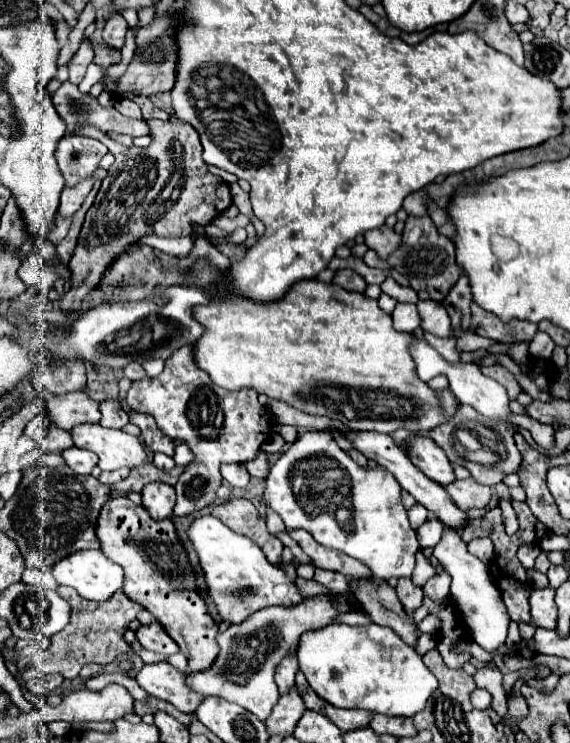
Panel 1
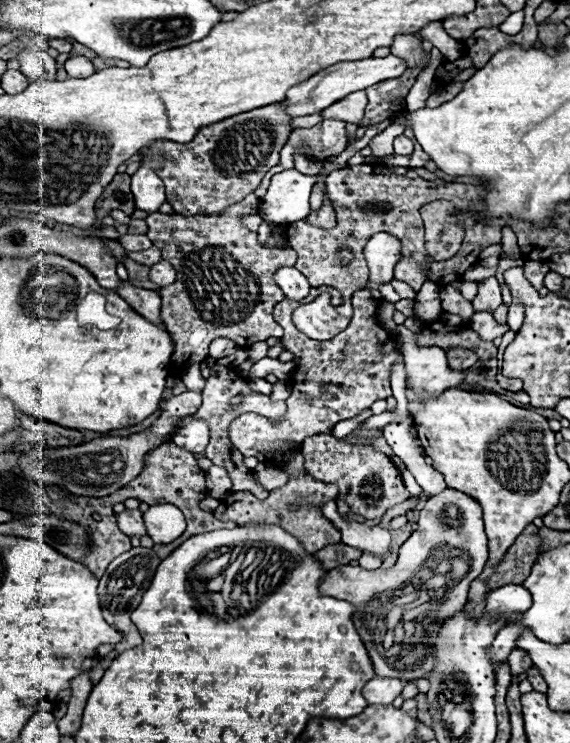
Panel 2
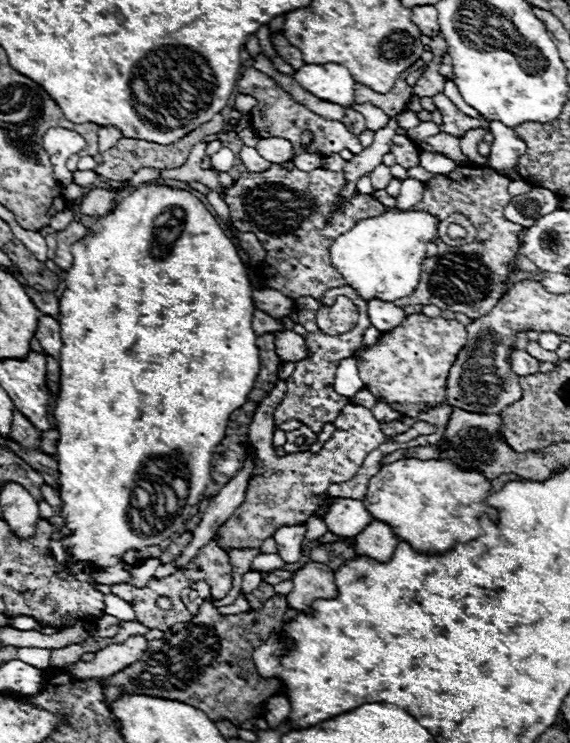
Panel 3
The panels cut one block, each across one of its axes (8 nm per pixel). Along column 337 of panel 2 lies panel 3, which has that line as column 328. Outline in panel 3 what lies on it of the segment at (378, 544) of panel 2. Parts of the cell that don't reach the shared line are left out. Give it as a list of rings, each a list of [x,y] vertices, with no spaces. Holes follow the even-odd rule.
[[[334,498],[326,512],[326,526],[338,536],[356,536],[370,520],[372,516],[362,500],[354,498]]]

